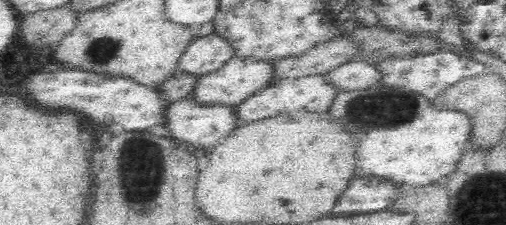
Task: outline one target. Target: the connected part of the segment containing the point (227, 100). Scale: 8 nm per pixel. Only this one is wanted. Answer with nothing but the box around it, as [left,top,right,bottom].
[193,57,275,104]

